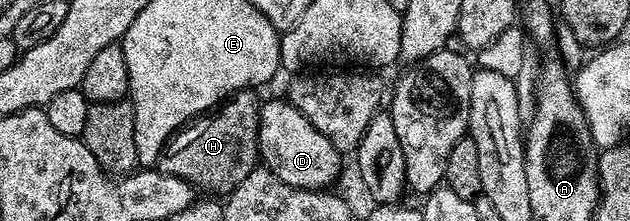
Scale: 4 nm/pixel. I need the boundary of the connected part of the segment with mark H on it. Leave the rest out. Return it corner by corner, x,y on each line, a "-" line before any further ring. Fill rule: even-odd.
251,88
237,90
231,97
223,99
210,112
184,126
172,137
163,153
160,154
157,163
158,169
185,180
190,186
194,186
200,191
212,190
215,194
227,194
230,190
237,189
242,182
244,185
261,162
259,157
259,107
261,98
255,94
258,93

